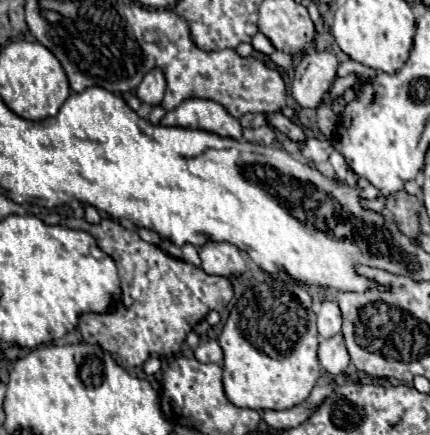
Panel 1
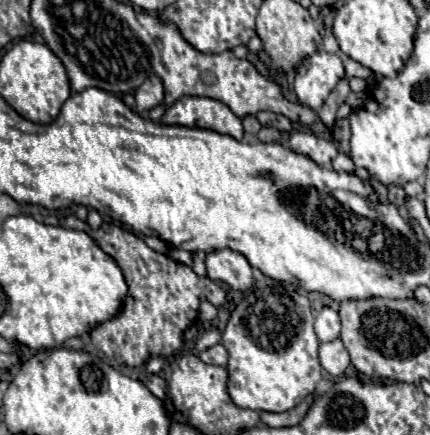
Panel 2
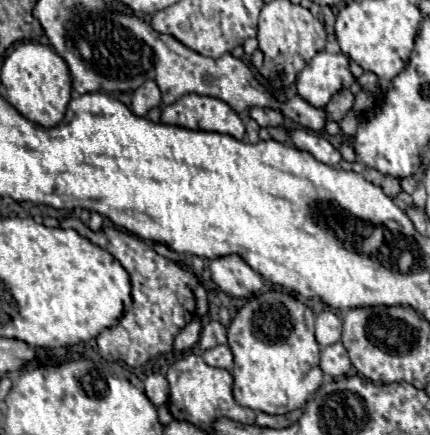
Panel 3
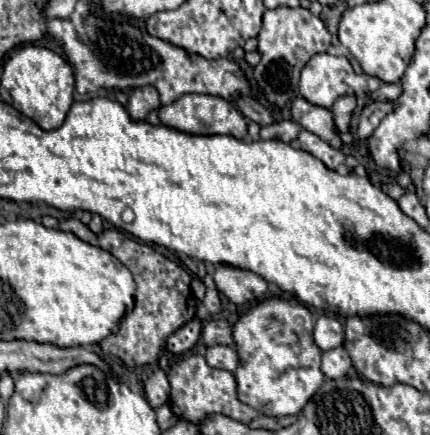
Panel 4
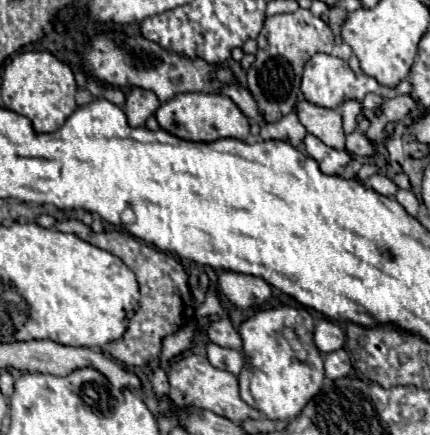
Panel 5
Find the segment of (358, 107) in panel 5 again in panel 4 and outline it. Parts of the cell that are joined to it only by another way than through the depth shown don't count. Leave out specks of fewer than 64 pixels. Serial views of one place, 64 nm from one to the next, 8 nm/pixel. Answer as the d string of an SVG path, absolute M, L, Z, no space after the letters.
M342 96L342 98L336 100L336 104L332 106L336 126L338 126L338 130L340 130L342 134L344 134L344 132L350 132L350 120L352 120L354 108L356 108L356 98L352 98L352 96Z

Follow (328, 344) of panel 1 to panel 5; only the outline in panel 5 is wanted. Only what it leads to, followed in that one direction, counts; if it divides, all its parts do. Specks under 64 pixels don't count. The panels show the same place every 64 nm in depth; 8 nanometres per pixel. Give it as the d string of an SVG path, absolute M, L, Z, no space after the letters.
M336 350L336 352L330 352L324 356L324 370L326 370L326 376L330 380L336 380L336 378L344 378L346 374L350 374L352 370L352 360L348 356L346 350Z

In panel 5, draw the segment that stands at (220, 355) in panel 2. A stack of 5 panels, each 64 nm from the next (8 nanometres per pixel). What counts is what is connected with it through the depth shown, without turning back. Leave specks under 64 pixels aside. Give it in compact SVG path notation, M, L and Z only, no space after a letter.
M218 344L207 345L207 358L214 368L220 370L228 370L234 376L240 374L240 370L244 368L244 354L240 350L232 350L232 348L222 348Z

